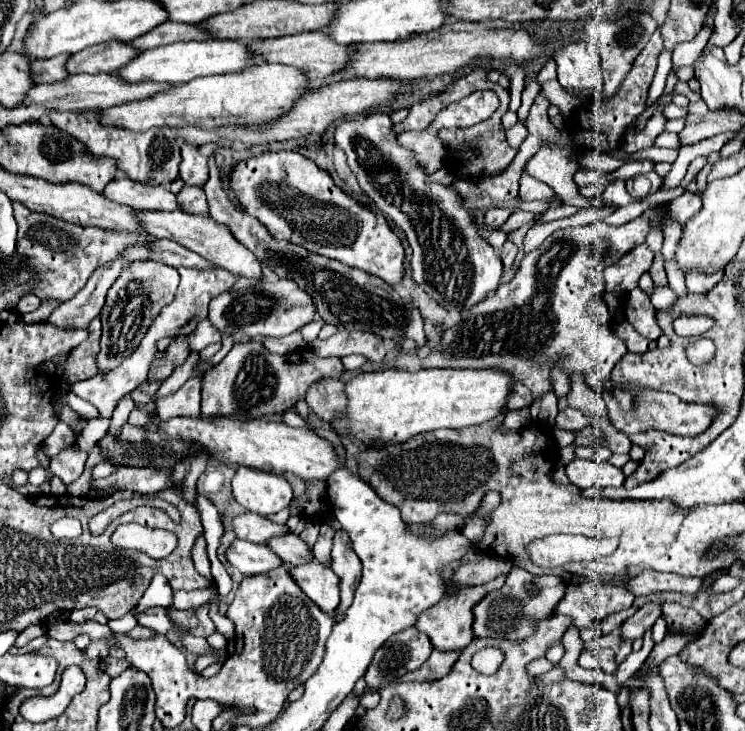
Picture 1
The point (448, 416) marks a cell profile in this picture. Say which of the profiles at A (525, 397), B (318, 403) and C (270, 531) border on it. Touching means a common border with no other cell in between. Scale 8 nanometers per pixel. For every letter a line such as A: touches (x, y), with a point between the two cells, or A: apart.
A: touches (510, 396)
B: touches (346, 406)
C: apart

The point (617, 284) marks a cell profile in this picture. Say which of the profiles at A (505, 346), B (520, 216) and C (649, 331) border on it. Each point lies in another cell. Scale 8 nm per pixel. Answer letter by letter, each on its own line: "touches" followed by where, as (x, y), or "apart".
A: touches (615, 263)
B: apart
C: touches (630, 290)

